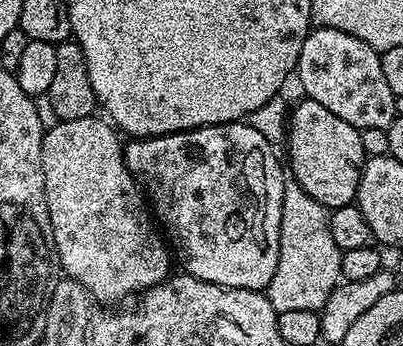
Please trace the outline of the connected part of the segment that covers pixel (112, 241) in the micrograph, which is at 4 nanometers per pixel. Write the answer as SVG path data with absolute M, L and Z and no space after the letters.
M94 114L87 118L58 120L43 138L43 174L45 201L60 271L68 279L78 280L98 304L113 306L116 300L140 297L156 284L169 279L170 249L169 252L165 249L166 241L155 227L154 217L147 211L147 200L137 177L129 172L122 137L108 119Z

